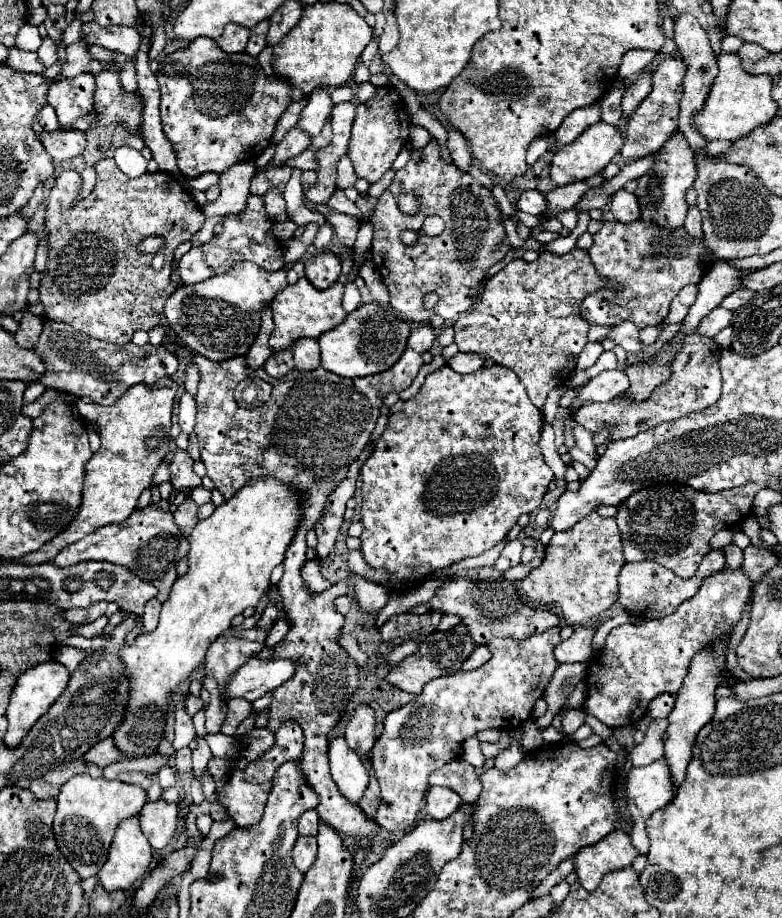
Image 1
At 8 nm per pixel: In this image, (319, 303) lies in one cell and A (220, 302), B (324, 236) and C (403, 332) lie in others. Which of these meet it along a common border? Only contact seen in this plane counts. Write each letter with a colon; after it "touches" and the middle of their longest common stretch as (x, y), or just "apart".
A: touches (277, 292)
B: apart
C: touches (333, 328)

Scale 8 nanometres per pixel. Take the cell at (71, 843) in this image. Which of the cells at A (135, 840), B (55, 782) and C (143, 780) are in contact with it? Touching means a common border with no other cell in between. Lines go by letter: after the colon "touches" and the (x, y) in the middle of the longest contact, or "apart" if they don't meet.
A: touches (112, 839)
B: touches (75, 776)
C: touches (131, 784)

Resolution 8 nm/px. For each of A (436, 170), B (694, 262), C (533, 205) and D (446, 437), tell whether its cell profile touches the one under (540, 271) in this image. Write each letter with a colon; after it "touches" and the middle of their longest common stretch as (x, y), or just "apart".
A: touches (473, 304)
B: touches (592, 291)
C: apart
D: touches (521, 381)

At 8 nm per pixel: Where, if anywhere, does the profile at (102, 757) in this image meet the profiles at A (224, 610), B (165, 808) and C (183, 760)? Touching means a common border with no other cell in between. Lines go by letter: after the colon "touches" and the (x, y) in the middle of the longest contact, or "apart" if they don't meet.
A: touches (117, 748)
B: apart
C: apart

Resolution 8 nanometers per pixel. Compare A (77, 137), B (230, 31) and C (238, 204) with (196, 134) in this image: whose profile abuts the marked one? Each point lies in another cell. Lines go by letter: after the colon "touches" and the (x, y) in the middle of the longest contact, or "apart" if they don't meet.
A: apart
B: touches (224, 50)
C: touches (234, 164)

